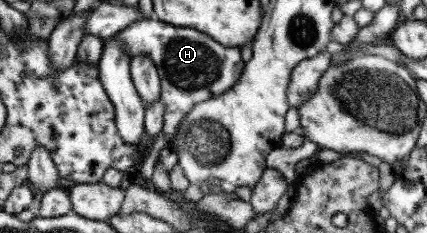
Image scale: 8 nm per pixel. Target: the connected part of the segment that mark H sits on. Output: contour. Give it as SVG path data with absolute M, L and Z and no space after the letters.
M154 17L135 21L134 24L128 25L113 37L119 37L119 42L123 42L125 50L129 52L129 57L135 58L145 54L145 56L149 56L153 60L157 71L160 72L160 100L165 108L162 132L167 141L174 140L178 127L193 107L208 99L215 99L215 97L223 95L225 91L231 89L239 81L245 67L245 62L241 58L240 47L223 47L221 43L217 43L215 39L212 39L202 31L177 27L171 23L159 21Z

